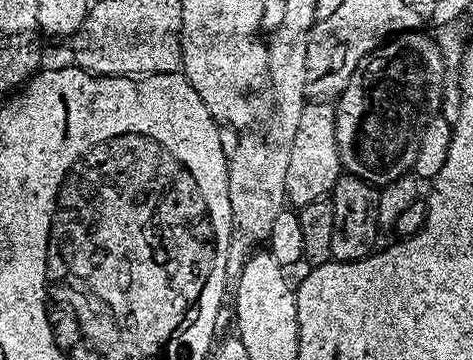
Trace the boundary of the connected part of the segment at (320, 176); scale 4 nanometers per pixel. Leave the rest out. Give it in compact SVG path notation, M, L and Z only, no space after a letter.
M308 101L301 109L301 121L297 121L297 133L293 133L293 145L289 149L289 169L285 169L286 202L298 209L324 198L334 189L340 174L335 107L327 101Z

